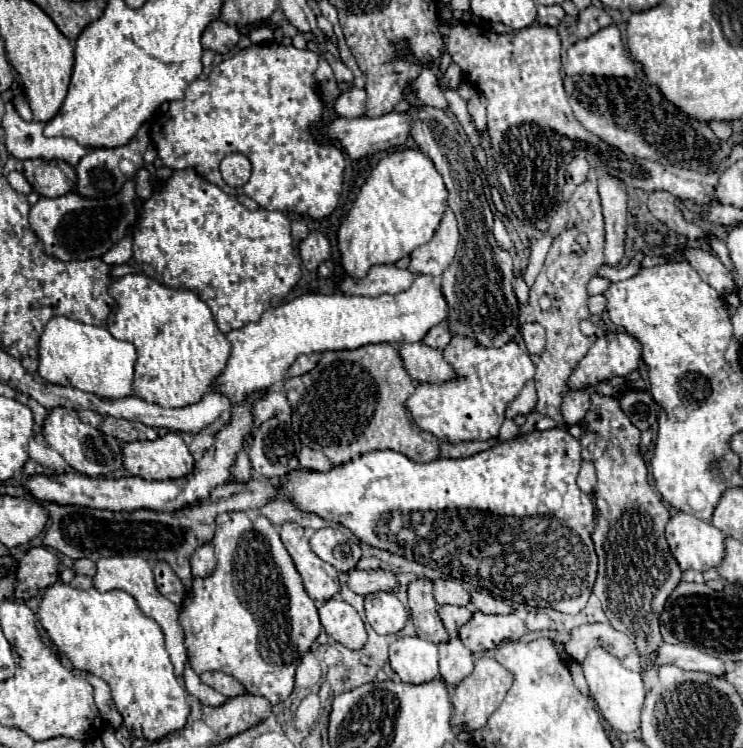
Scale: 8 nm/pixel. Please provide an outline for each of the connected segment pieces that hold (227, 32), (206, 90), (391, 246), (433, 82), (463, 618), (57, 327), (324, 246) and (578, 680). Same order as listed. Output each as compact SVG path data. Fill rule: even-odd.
M213 20L203 36L201 36L201 44L203 48L209 48L213 52L219 52L219 54L227 54L239 40L239 32L235 26L229 26L221 20Z
M251 44L249 48L239 50L233 58L219 62L211 70L207 80L195 80L187 86L185 98L181 102L169 104L165 134L157 134L153 138L159 154L159 164L171 170L193 168L201 178L213 182L223 192L231 196L247 194L265 210L277 210L283 214L301 214L315 220L327 218L339 204L343 188L345 156L343 150L337 148L333 142L325 142L317 138L317 134L313 134L313 128L321 122L323 114L323 102L319 98L315 80L315 70L321 56L331 64L337 82L353 82L353 72L333 54L311 52L307 48L299 50L295 46L283 44L269 46ZM231 152L245 154L253 166L249 182L241 188L227 186L219 174L219 162Z
M399 150L393 152L377 162L375 168L371 168L359 196L353 202L353 208L349 210L345 222L339 226L337 232L337 246L341 252L341 266L351 278L365 278L367 270L375 264L393 264L401 260L403 256L411 254L417 246L427 244L445 212L447 202L447 188L443 184L443 178L435 170L433 162L421 152L421 150Z
M425 68L415 80L409 82L409 86L415 90L415 96L421 98L427 106L435 108L447 108L447 100L443 92L437 86L437 76L431 68Z
M439 606L439 616L441 616L447 632L455 634L459 626L469 622L473 612L469 608L465 608L465 606Z
M55 316L47 322L39 340L39 376L51 384L73 386L101 398L125 398L133 394L133 366L137 360L131 342L117 340L103 326L87 326L83 322Z
M313 230L301 244L299 244L299 254L307 270L317 270L321 262L325 262L331 256L331 246L329 240L325 238L323 232Z
M572 662L569 669L575 686L579 688L579 692L585 694L585 696L589 696L588 684L584 677L581 665L577 662Z

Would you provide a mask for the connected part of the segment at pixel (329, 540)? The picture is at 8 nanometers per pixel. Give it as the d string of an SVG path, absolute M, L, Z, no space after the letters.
M321 528L311 538L313 552L341 572L349 572L361 558L359 544L339 528Z

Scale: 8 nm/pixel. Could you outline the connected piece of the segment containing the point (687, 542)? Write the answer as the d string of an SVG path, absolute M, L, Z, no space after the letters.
M677 512L667 524L667 542L681 570L717 568L725 558L725 536L711 522Z

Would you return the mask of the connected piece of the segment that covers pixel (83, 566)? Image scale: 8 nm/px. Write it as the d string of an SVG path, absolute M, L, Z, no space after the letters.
M87 558L77 560L73 566L75 566L75 572L77 572L77 574L85 574L85 576L93 576L93 574L97 572L95 562L93 562L93 560L87 560Z

